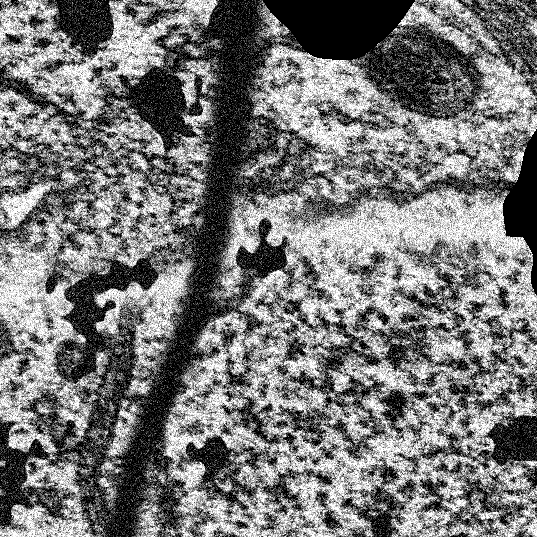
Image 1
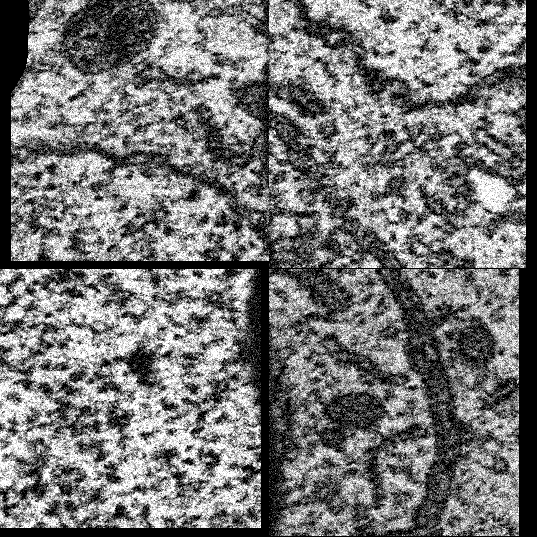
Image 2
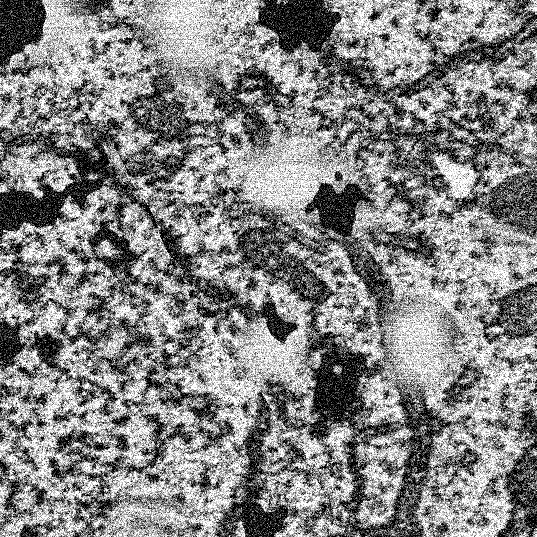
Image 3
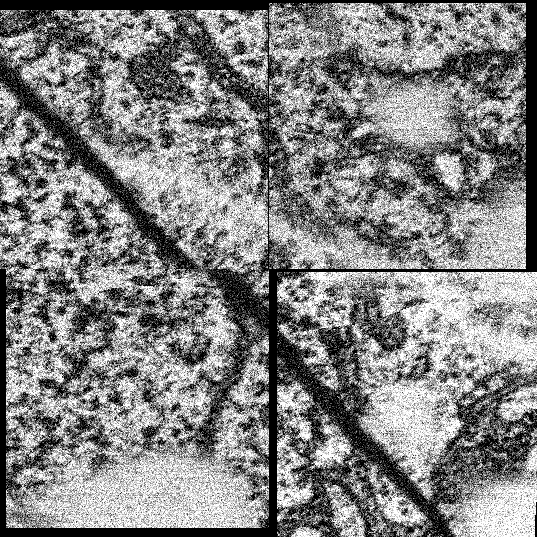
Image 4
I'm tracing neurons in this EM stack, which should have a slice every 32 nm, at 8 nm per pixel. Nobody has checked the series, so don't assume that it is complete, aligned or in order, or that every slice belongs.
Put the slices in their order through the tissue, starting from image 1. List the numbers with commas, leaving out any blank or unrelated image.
1, 3, 2, 4

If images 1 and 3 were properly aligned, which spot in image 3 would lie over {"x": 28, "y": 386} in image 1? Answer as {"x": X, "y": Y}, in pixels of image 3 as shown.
{"x": 480, "y": 354}

